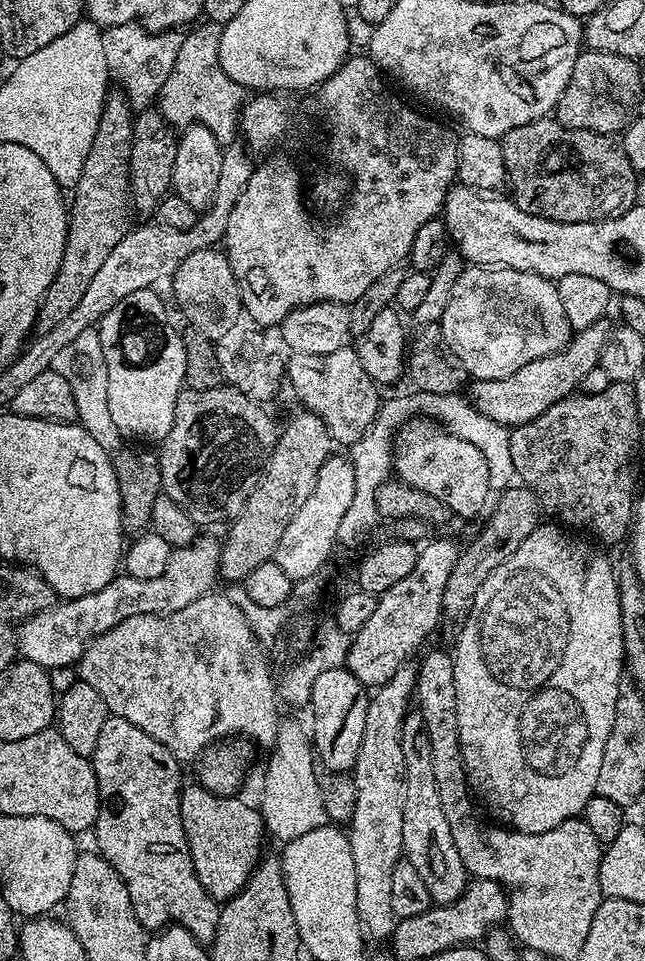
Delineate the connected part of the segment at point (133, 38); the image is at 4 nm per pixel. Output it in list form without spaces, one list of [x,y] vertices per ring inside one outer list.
[[[119,24],[116,27],[103,29],[100,36],[111,79],[115,83],[118,82],[117,87],[124,93],[128,104],[135,111],[149,109],[159,97],[164,82],[172,72],[184,40],[184,34],[177,29],[168,29],[159,33],[156,40],[150,40],[140,28],[136,30],[129,24]]]

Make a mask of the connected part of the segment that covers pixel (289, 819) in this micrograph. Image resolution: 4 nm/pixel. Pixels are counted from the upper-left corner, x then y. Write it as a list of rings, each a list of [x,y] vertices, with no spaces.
[[[283,717],[270,752],[272,754],[264,774],[260,813],[267,833],[285,844],[325,825],[328,819],[312,769],[314,744],[307,727],[294,718]]]

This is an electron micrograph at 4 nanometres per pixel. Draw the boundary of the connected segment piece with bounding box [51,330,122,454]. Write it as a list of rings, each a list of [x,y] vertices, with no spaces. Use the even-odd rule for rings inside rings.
[[[99,331],[79,334],[74,342],[59,351],[58,356],[52,360],[51,367],[62,374],[62,378],[66,378],[70,392],[74,394],[79,423],[88,431],[90,438],[94,438],[94,442],[98,442],[98,446],[102,446],[106,453],[119,452],[122,437],[118,426],[114,426],[114,418],[110,418],[110,406],[106,403],[106,358],[102,354]]]

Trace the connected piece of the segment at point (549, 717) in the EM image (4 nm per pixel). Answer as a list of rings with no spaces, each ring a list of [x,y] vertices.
[[[541,526],[498,566],[482,582],[478,598],[462,626],[460,636],[454,642],[454,690],[458,694],[458,738],[464,769],[468,775],[468,786],[481,801],[492,807],[492,812],[501,825],[511,826],[518,832],[542,834],[562,826],[562,822],[577,819],[583,813],[586,802],[596,795],[595,783],[598,770],[601,769],[602,754],[606,740],[614,726],[615,707],[618,704],[620,685],[626,676],[624,666],[624,643],[622,642],[622,610],[620,595],[616,585],[616,570],[613,561],[608,561],[599,547],[591,543],[583,544],[580,540],[571,540],[563,527],[547,528]]]

